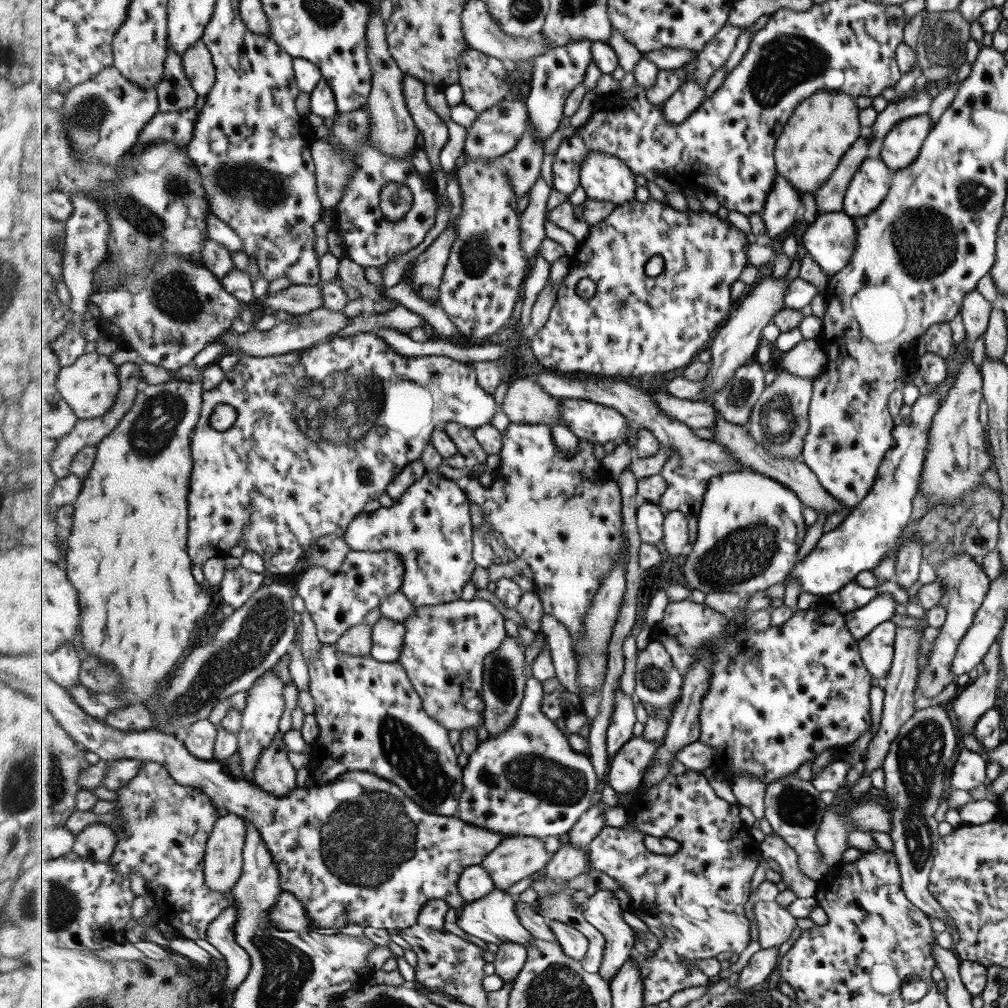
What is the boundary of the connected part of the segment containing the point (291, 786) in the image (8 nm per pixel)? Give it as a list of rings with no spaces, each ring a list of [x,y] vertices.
[[[278,732],[272,743],[265,747],[258,758],[257,766],[254,768],[254,779],[256,784],[276,797],[287,796],[297,787],[297,772],[295,766],[289,760],[290,748],[285,742],[285,733]]]

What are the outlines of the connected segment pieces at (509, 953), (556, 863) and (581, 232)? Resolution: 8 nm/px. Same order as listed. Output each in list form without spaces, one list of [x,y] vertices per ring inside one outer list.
[[[504,942],[498,946],[495,956],[495,972],[503,977],[504,982],[512,981],[513,984],[527,962],[528,948],[518,942]]]
[[[564,840],[560,848],[553,854],[544,874],[551,876],[554,882],[557,880],[573,880],[589,868],[588,846],[580,848],[580,846],[570,844],[570,841]]]
[[[569,199],[557,208],[549,209],[547,221],[550,227],[556,228],[558,231],[573,234],[579,244],[582,243],[592,231],[592,225],[585,219],[580,219],[579,216],[575,214],[575,204],[571,204]]]

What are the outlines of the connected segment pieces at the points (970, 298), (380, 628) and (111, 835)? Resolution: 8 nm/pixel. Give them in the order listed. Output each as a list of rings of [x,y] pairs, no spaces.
[[[975,289],[966,292],[960,306],[960,316],[964,327],[965,340],[973,343],[987,328],[991,302],[983,299]]]
[[[384,614],[377,624],[372,625],[373,648],[370,656],[382,662],[397,662],[402,656],[406,626],[387,618]]]
[[[94,824],[76,835],[74,851],[85,860],[110,860],[118,843],[118,834],[104,824]]]

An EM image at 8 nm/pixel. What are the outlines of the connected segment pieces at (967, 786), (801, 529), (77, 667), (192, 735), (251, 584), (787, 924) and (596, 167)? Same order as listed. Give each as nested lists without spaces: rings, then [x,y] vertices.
[[[962,748],[951,769],[951,787],[961,790],[980,789],[985,782],[985,765],[980,754]]]
[[[744,469],[726,472],[711,479],[698,518],[698,537],[687,551],[683,564],[685,584],[706,596],[712,593],[729,592],[741,596],[765,591],[775,584],[784,583],[795,570],[799,544],[805,536],[805,524],[801,518],[799,495],[785,484],[757,470]]]
[[[73,643],[62,644],[56,651],[45,655],[42,667],[48,670],[51,679],[65,688],[81,683],[82,662]]]
[[[208,719],[198,720],[190,726],[189,732],[183,737],[186,747],[193,756],[201,760],[214,760],[216,758],[215,747],[219,725],[209,722]]]
[[[239,565],[226,570],[221,581],[220,594],[225,604],[234,610],[244,606],[265,584],[265,576]]]
[[[756,902],[753,912],[759,930],[759,944],[763,949],[781,946],[797,928],[797,918],[779,902]]]
[[[590,152],[581,167],[581,187],[587,198],[622,205],[635,198],[635,172],[620,158],[604,152]]]

